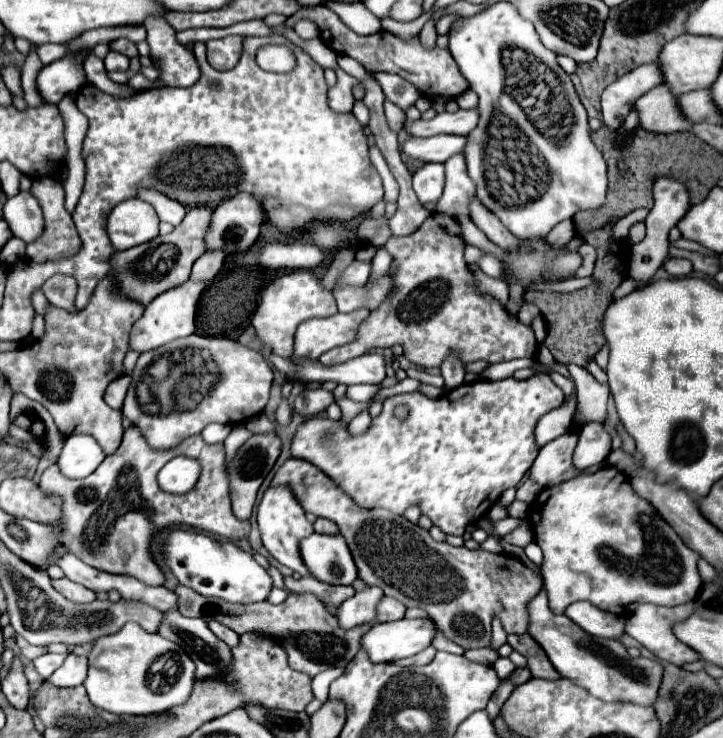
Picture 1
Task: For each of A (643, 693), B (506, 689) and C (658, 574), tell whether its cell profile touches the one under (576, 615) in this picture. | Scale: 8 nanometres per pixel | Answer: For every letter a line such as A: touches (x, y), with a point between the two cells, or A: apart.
A: touches (586, 631)
B: apart
C: touches (593, 605)

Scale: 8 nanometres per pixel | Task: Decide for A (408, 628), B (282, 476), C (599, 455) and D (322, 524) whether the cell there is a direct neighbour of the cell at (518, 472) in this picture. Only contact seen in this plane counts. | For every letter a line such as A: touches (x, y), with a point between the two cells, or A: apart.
A: apart
B: touches (343, 489)
C: apart
D: apart

